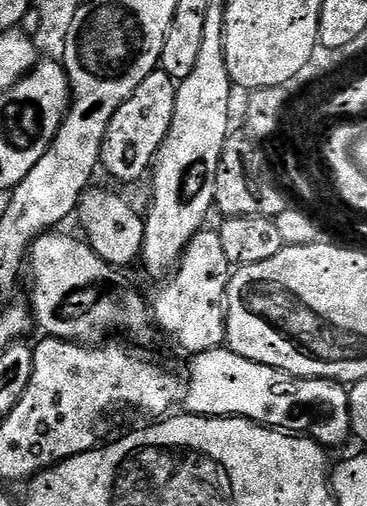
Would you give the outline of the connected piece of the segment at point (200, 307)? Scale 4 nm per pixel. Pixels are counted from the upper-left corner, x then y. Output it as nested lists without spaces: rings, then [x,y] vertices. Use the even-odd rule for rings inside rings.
[[[201,230],[194,234],[190,246],[182,254],[180,263],[163,281],[164,284],[150,300],[150,311],[161,333],[164,332],[188,354],[221,347],[226,340],[226,294],[230,265],[222,247],[219,231]]]

